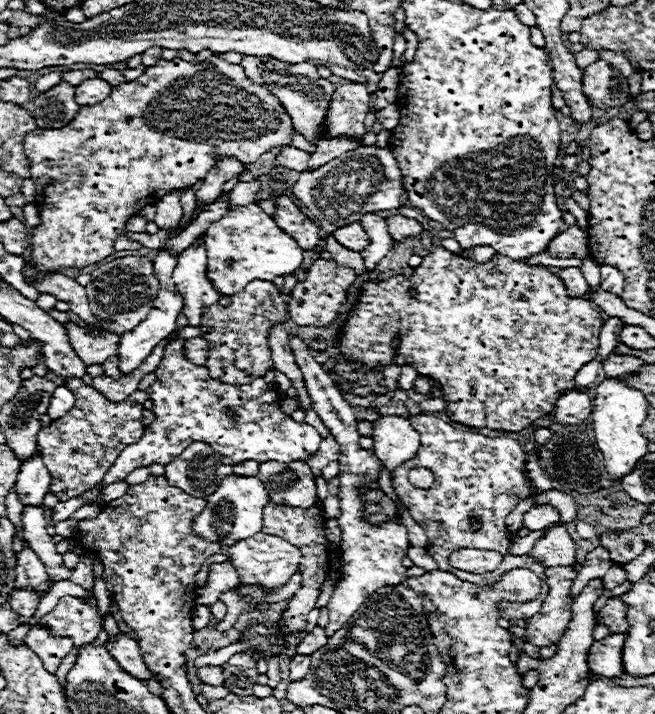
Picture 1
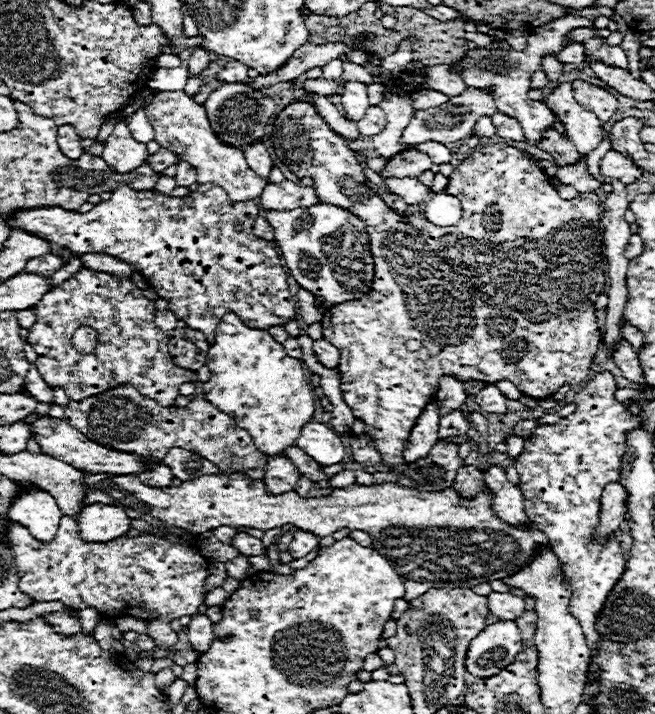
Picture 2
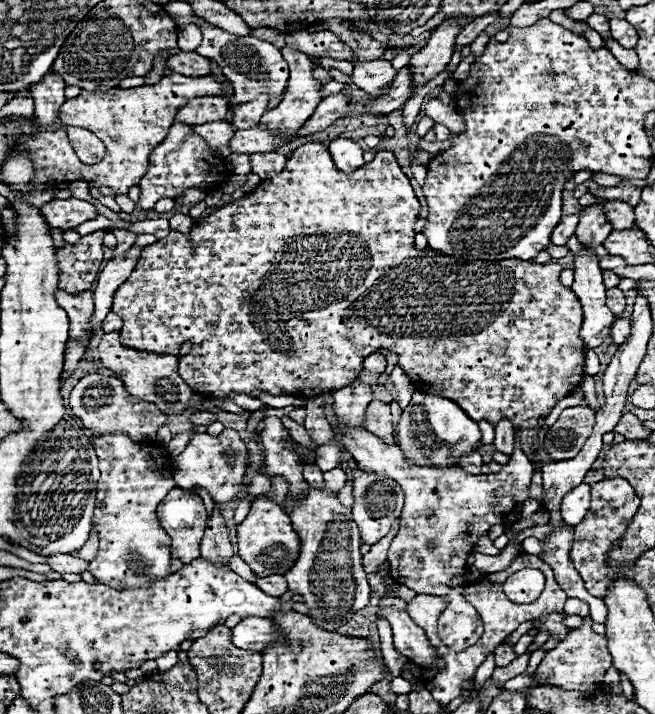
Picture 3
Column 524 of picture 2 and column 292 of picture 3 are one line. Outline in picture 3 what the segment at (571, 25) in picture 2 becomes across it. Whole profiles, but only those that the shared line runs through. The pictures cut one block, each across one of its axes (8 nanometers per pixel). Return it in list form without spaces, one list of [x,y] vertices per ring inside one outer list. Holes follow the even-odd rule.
[[[284,46],[282,52],[284,52],[284,58],[286,58],[286,62],[288,62],[288,66],[290,66],[290,80],[288,80],[288,88],[286,88],[286,98],[284,98],[282,104],[278,104],[276,108],[264,112],[264,116],[260,118],[258,124],[264,126],[264,128],[268,128],[270,132],[278,132],[278,134],[284,134],[284,136],[292,136],[292,134],[296,134],[296,130],[304,124],[304,120],[308,120],[308,116],[312,116],[312,112],[314,112],[316,104],[322,100],[322,96],[320,96],[320,92],[318,92],[320,82],[312,78],[314,66],[312,66],[310,58],[308,58],[304,52],[294,50],[294,48],[290,48],[290,46]]]

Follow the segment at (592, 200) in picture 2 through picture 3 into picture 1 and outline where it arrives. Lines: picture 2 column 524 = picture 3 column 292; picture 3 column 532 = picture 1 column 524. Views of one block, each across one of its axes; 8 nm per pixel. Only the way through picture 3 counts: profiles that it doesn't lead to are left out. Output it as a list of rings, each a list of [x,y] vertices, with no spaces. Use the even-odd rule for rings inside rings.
[[[436,248],[414,268],[410,280],[394,276],[384,282],[362,284],[360,302],[348,314],[338,348],[344,358],[358,366],[388,366],[394,358],[390,342],[398,332],[402,342],[396,364],[414,364],[418,374],[430,376],[442,386],[446,414],[452,422],[470,428],[520,432],[554,408],[556,392],[576,386],[576,372],[596,356],[602,322],[590,300],[570,298],[564,282],[546,266],[528,266],[522,260],[500,254],[486,264],[478,264],[444,248]],[[410,286],[418,290],[416,298],[408,296]]]

